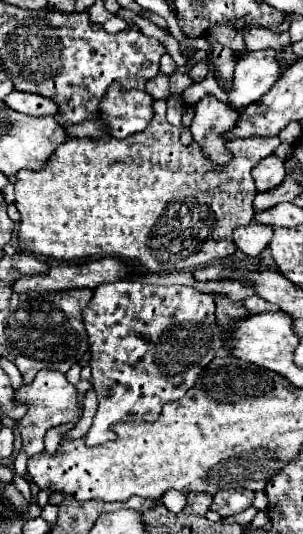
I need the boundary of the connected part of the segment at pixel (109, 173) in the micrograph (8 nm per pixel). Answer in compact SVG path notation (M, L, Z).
M156 100L154 104L154 118L144 132L124 140L68 138L42 170L20 170L16 174L16 208L20 212L18 246L22 250L64 262L112 256L150 272L192 272L236 252L232 240L234 228L250 224L254 218L252 200L256 186L250 170L280 146L280 138L230 140L228 150L232 152L232 160L226 166L216 166L206 158L198 142L190 146L180 144L180 130L166 120L166 100Z

